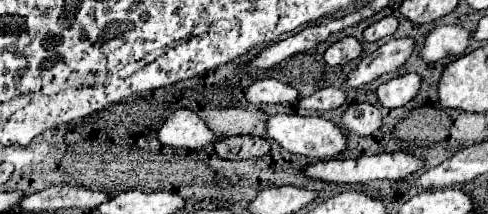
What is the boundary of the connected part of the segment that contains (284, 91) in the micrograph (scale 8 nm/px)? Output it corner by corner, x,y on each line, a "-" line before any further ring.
264,78
256,80
246,90
246,100
250,104
288,104
298,100
298,90
288,84
282,84
280,80

